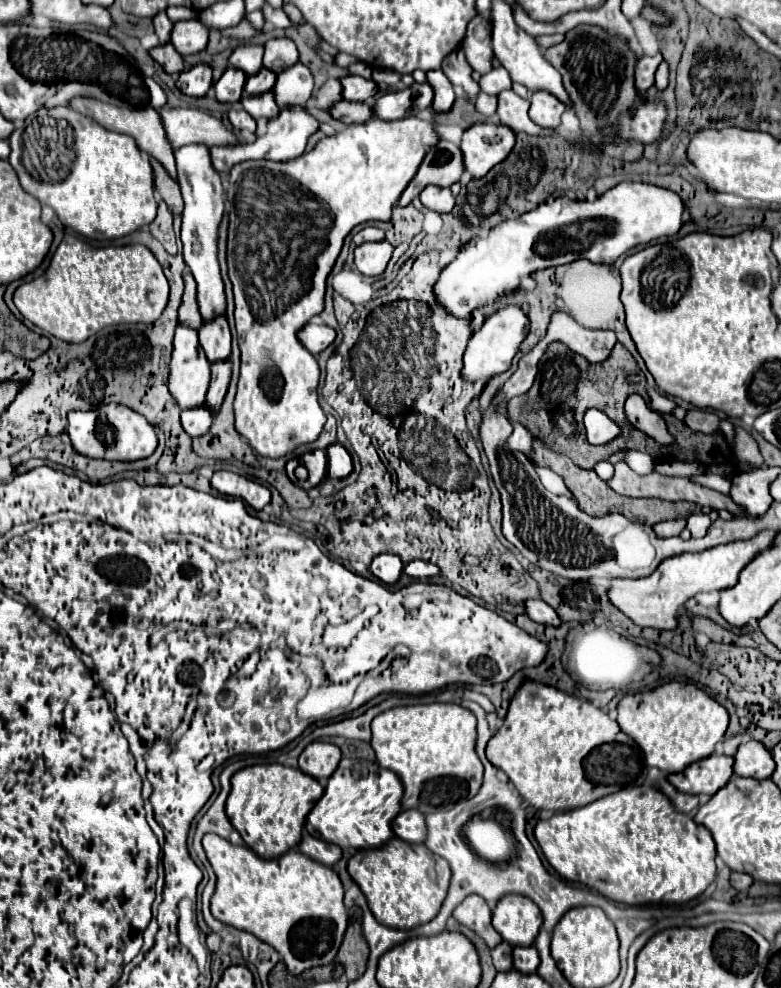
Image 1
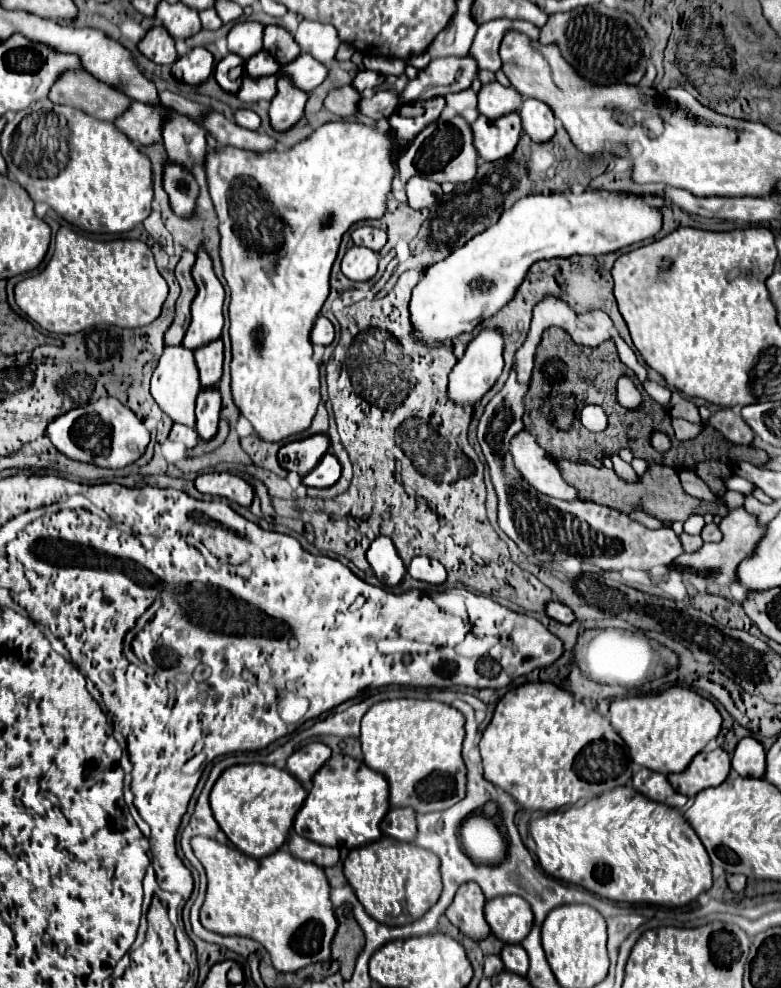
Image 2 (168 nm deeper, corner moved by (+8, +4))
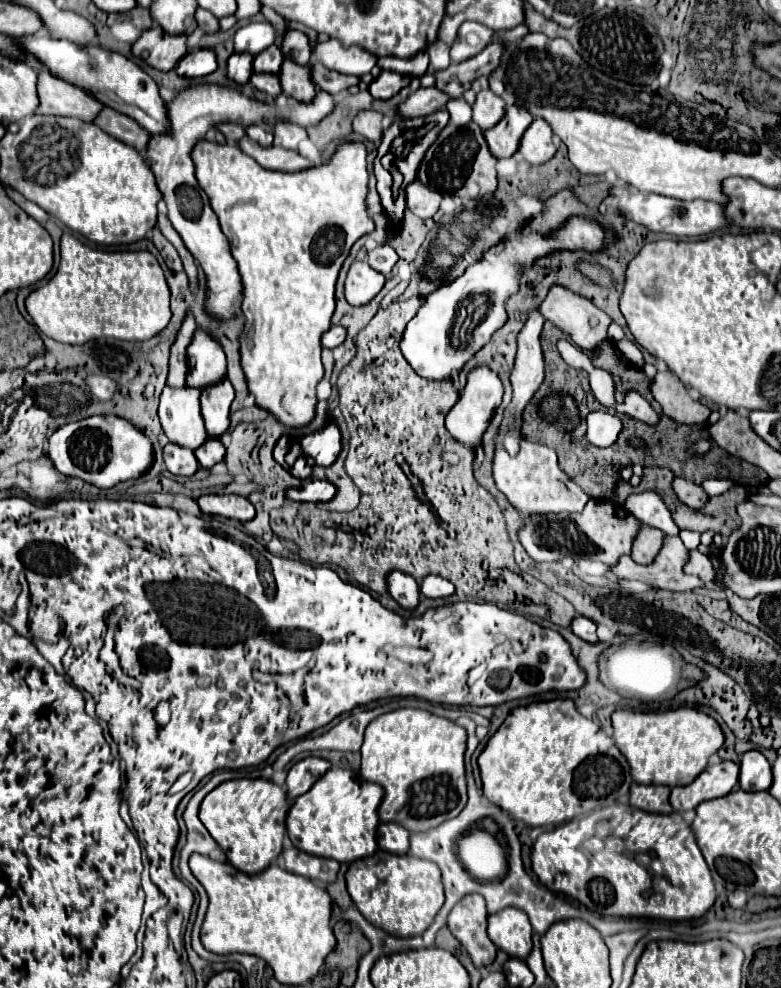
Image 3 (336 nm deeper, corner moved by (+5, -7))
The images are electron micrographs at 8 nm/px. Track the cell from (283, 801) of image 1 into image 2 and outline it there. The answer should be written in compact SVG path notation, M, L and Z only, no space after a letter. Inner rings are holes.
M262 763L226 769L210 791L210 807L220 829L236 849L254 859L262 859L282 847L304 799L306 789L286 769Z

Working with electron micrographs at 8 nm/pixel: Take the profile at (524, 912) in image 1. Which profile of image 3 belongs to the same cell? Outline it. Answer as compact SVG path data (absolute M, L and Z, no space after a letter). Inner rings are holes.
M505 908L489 916L487 934L491 942L513 958L527 958L533 948L533 928L527 914L519 908Z

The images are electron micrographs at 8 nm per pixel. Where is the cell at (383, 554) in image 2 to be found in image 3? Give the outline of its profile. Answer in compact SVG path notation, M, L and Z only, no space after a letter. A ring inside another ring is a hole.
M393 570L387 576L387 590L391 594L391 598L401 604L403 608L415 608L419 602L419 584L413 576L401 572L401 570Z

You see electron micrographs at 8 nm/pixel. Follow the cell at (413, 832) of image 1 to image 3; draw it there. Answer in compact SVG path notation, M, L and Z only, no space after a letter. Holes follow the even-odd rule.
M381 824L377 830L377 844L385 852L405 854L409 850L409 832L401 824Z

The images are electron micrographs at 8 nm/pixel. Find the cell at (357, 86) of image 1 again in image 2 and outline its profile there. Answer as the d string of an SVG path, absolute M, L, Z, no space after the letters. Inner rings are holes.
M360 71L358 75L356 75L356 79L354 79L354 89L356 91L364 91L364 89L376 89L376 87L380 87L382 83L386 81L386 75L382 75L382 73L376 73L376 71Z

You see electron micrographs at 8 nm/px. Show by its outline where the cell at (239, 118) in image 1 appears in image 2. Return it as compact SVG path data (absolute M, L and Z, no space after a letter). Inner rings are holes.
M238 109L234 113L234 119L240 127L246 127L246 129L258 129L260 127L260 117L250 109Z

